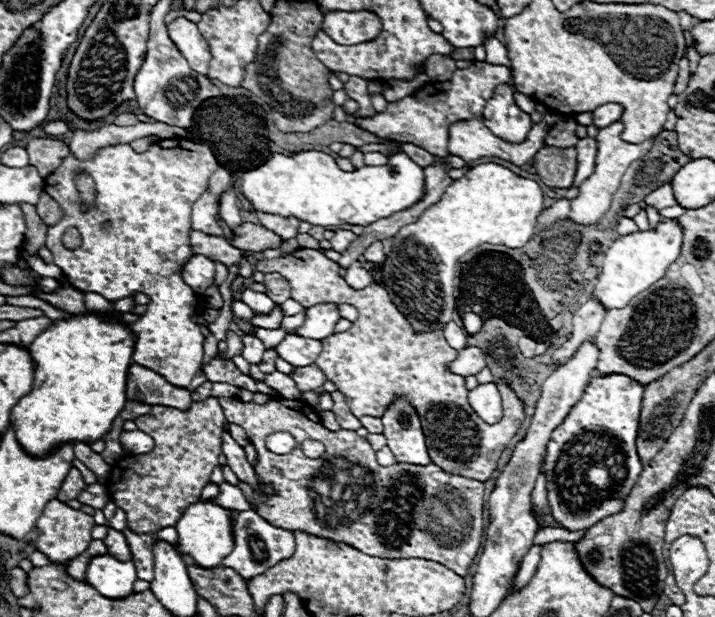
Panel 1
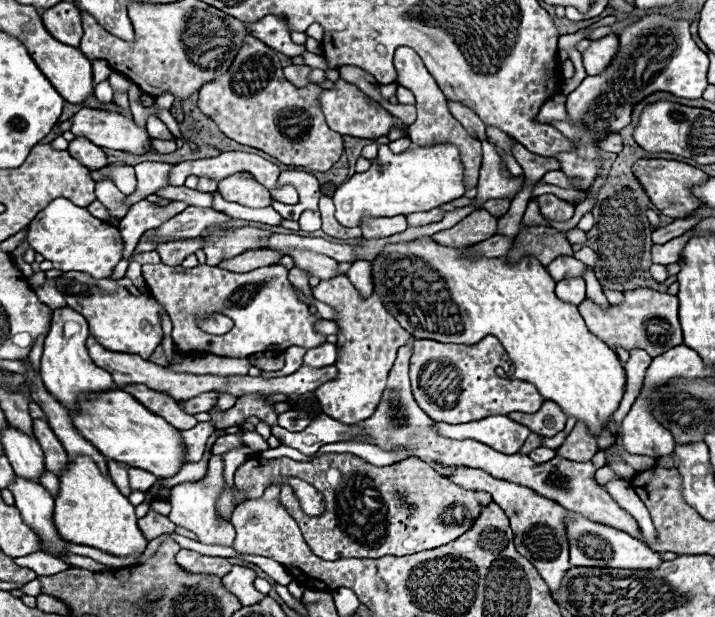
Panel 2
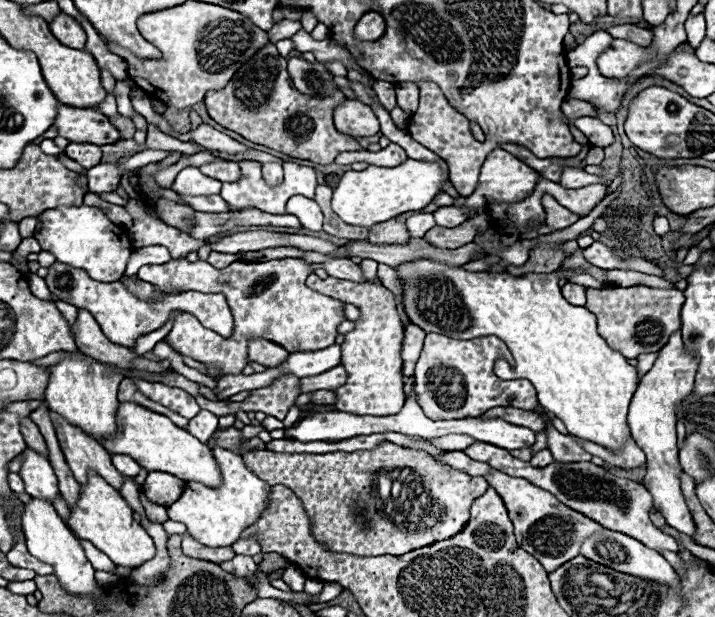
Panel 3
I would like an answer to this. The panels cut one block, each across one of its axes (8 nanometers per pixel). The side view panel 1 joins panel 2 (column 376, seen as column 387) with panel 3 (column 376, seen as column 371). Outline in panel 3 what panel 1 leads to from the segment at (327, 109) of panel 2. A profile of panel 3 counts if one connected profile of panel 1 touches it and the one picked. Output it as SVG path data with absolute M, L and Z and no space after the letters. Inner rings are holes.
M346 100L334 110L334 126L340 134L352 138L374 136L380 132L380 124L372 108L358 100Z

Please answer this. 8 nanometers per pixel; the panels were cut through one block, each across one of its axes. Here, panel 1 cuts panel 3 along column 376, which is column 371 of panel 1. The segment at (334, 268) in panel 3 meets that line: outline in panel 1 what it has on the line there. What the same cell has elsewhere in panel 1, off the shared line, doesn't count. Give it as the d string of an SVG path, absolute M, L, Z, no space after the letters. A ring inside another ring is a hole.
M358 260L346 270L344 280L350 288L366 288L368 284L372 284L372 276L368 274L368 270L362 268L362 264Z

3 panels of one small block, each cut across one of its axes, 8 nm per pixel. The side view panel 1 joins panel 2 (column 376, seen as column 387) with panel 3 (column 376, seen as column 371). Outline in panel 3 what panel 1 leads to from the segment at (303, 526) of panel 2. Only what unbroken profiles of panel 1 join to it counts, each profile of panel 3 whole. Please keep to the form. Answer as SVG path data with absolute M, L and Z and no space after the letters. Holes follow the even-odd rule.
M382 442L374 450L356 452L326 452L326 454L244 454L244 462L252 472L256 472L268 484L284 484L296 490L296 496L304 502L308 516L312 518L312 530L316 540L320 540L332 552L348 554L396 554L402 556L416 548L430 546L440 540L456 536L470 518L470 506L476 496L484 494L488 482L482 476L470 476L452 466L438 464L430 454L422 450L412 450L396 446L392 442ZM378 478L388 478L390 484L382 486Z

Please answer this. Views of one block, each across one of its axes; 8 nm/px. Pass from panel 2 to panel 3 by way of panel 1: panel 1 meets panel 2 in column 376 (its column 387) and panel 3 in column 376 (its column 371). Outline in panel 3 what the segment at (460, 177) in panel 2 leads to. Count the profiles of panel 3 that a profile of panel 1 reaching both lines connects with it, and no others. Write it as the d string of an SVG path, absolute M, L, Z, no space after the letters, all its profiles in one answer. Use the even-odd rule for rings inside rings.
M406 160L400 166L384 168L384 166L368 166L362 172L348 170L340 184L334 188L332 194L332 210L352 226L370 228L372 224L396 218L404 212L422 210L428 206L438 192L442 192L442 184L448 178L440 172L438 164L428 164L420 160Z

